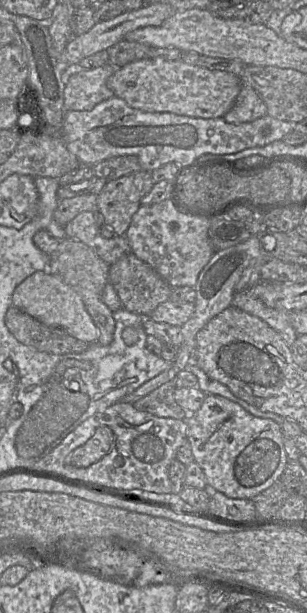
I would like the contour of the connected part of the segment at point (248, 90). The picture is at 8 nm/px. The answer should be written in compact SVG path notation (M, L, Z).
M243 85L233 107L224 115L225 122L240 124L267 115L267 107L259 94L249 85Z

